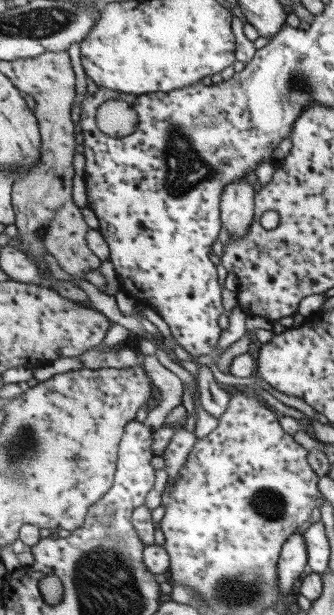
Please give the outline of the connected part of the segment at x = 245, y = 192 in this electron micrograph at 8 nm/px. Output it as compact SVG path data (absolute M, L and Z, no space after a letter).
M240 178L227 186L222 195L222 224L229 237L245 237L255 217L256 192L252 185Z

